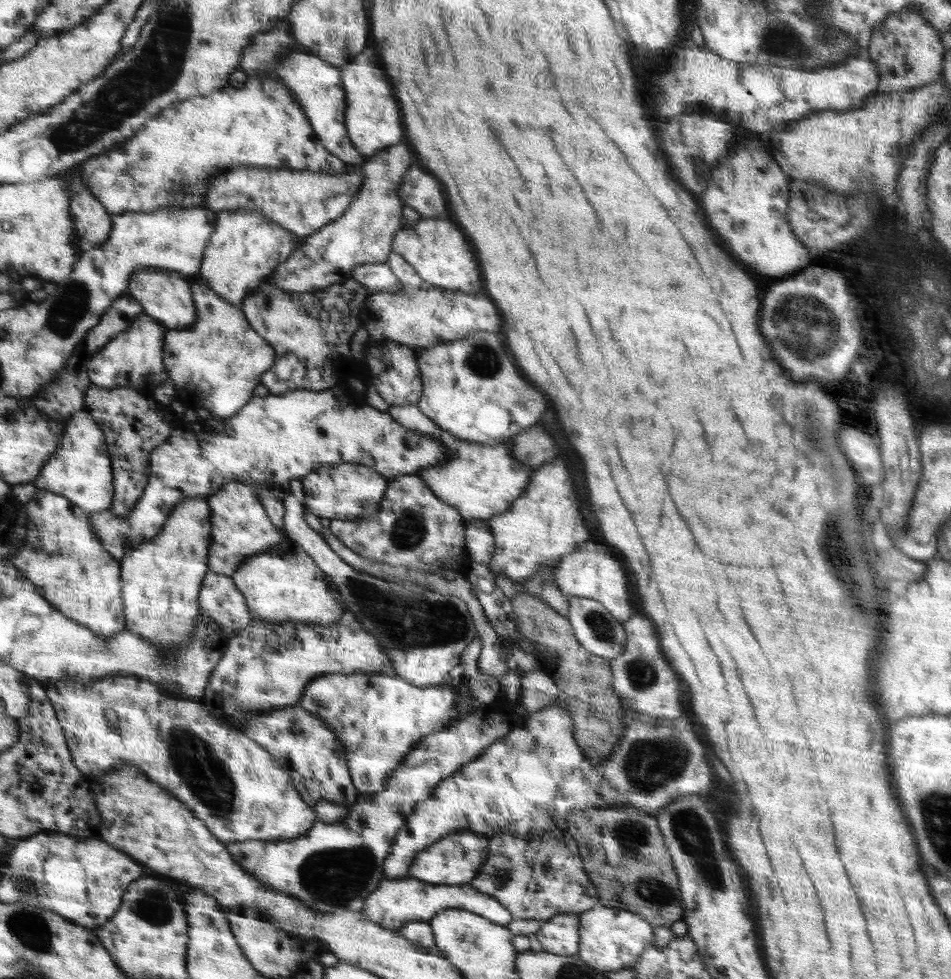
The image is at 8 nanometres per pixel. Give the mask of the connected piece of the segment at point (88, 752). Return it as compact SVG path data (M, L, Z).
M123 675L106 677L105 680L96 681L92 684L84 684L76 681L50 681L44 683L44 688L48 693L49 699L52 701L53 708L57 712L58 721L64 729L65 739L68 741L68 747L72 756L73 764L84 774L89 782L98 781L98 777L104 777L107 772L110 772L115 766L128 764L142 769L146 772L154 782L162 788L169 790L170 794L177 797L178 800L184 803L198 816L201 817L205 824L209 827L209 831L213 833L218 840L221 840L228 847L232 843L240 843L251 840L269 841L269 840L290 840L304 836L317 821L316 809L305 800L302 800L301 793L296 790L293 785L292 778L276 761L270 752L257 741L247 737L244 732L234 729L227 722L219 720L206 709L206 706L200 704L199 699L184 699L170 697L166 693L160 691L160 688L148 678L137 675Z

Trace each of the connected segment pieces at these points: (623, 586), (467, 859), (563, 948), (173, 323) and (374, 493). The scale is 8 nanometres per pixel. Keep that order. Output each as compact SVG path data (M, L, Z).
M588 540L574 552L564 555L556 563L553 577L557 581L557 588L569 597L582 597L598 600L616 620L623 623L634 612L630 596L628 595L628 577L620 560L616 560L604 546L594 544L594 540Z
M472 831L445 835L445 838L417 852L416 860L410 868L410 876L430 884L461 885L472 880L488 858L488 840L483 834Z
M579 913L556 915L541 924L536 938L542 950L560 956L577 954L579 949Z
M154 268L137 272L130 277L126 294L136 300L146 314L153 316L168 329L184 329L192 327L196 322L191 280L172 270Z
M348 462L325 465L301 479L305 492L305 511L329 519L370 518L380 510L388 480L369 465Z

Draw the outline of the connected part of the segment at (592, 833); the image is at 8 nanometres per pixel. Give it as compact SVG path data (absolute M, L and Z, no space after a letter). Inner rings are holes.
M624 803L606 809L576 809L567 816L567 826L564 830L570 833L578 844L584 870L590 882L597 888L598 900L602 906L638 914L652 927L671 927L674 922L683 919L685 911L681 903L678 875L672 864L670 853L664 846L663 836L658 830L659 824L656 824L654 816L646 816L646 814L638 816L638 812L642 811Z

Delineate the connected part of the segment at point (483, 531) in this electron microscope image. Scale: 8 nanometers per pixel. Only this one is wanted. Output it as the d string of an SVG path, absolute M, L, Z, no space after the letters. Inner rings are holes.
M487 520L469 522L465 530L465 544L469 561L488 566L494 552L494 537Z

